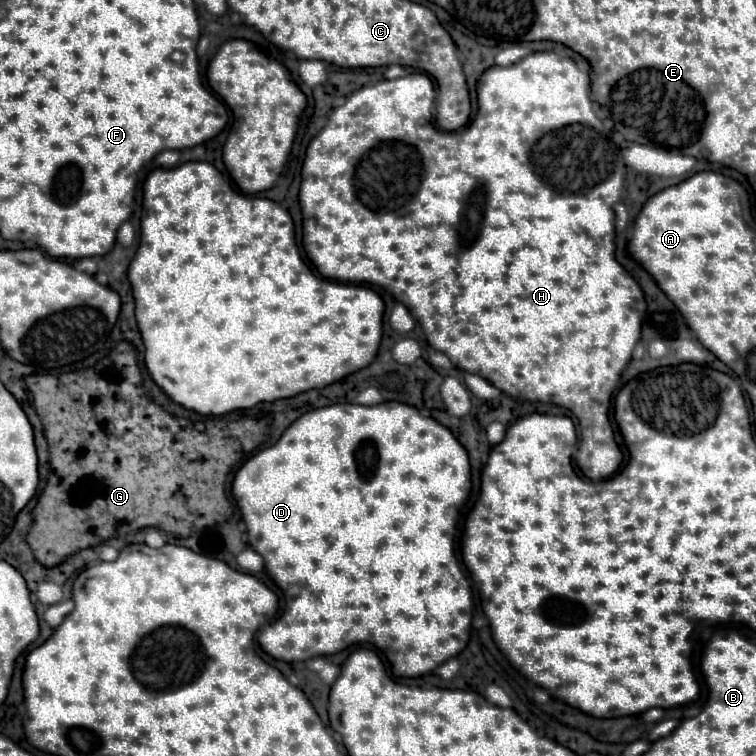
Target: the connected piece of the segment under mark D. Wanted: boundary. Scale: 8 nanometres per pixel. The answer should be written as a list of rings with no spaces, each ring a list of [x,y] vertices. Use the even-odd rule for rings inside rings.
[[[336,403],[330,407],[314,409],[296,419],[284,435],[268,449],[250,457],[236,473],[232,481],[232,497],[242,511],[246,523],[250,547],[262,555],[264,567],[274,583],[282,589],[286,609],[276,621],[266,625],[258,643],[264,653],[280,661],[306,661],[312,657],[334,655],[348,645],[372,645],[386,661],[396,677],[420,677],[434,671],[446,659],[456,657],[468,643],[468,631],[472,621],[472,593],[466,575],[454,555],[454,533],[458,511],[470,493],[470,463],[466,449],[454,439],[454,435],[430,417],[422,417],[418,409],[404,403],[380,403],[372,407]]]

